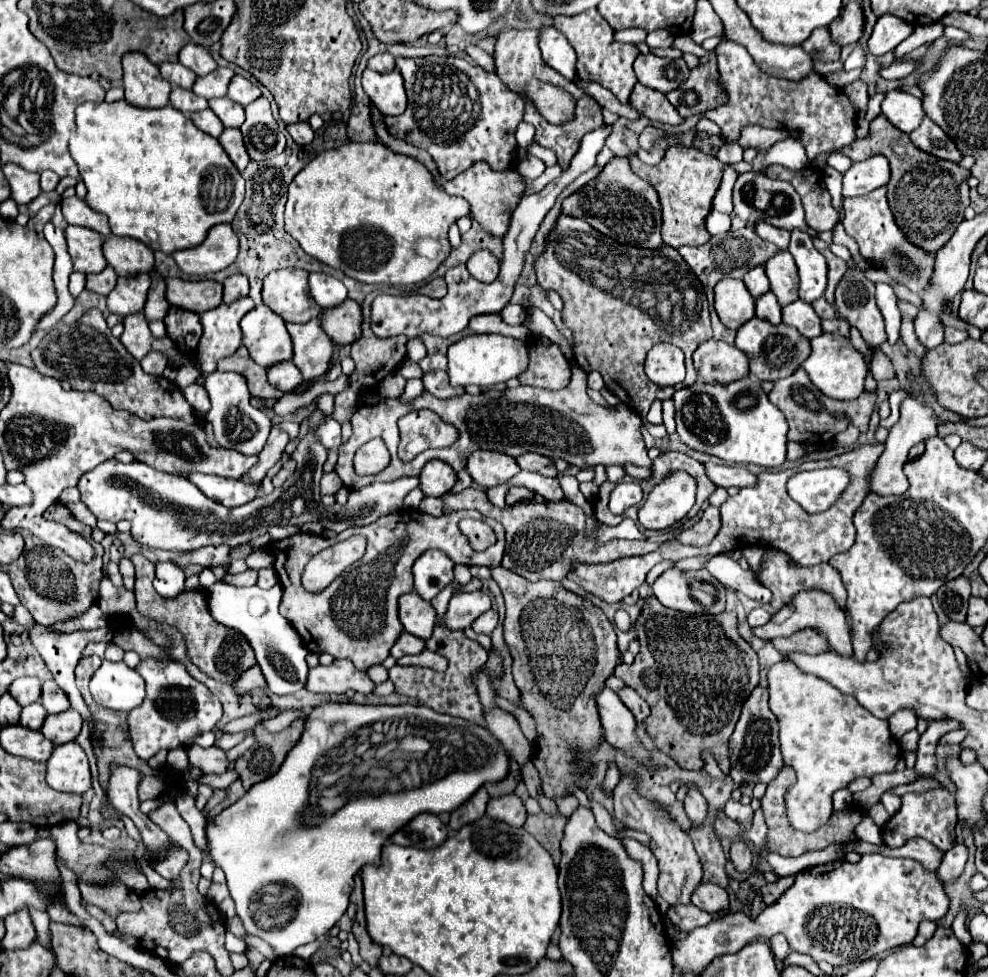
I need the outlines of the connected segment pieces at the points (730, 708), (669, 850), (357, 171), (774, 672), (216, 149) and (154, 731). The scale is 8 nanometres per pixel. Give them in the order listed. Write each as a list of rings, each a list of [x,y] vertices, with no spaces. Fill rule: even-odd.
[[[646,597],[634,629],[640,653],[632,665],[618,665],[614,675],[648,701],[650,717],[644,725],[656,749],[670,755],[682,769],[704,769],[702,751],[710,751],[718,767],[728,773],[728,739],[746,697],[760,681],[758,655],[738,633],[736,613],[688,617],[664,607],[656,597]]]
[[[624,777],[614,789],[614,817],[626,827],[634,831],[642,831],[650,835],[650,849],[658,857],[660,863],[660,877],[658,877],[658,893],[662,899],[666,899],[670,905],[678,903],[690,903],[690,895],[696,891],[696,887],[702,881],[702,865],[700,859],[692,847],[692,839],[686,831],[682,831],[668,813],[658,807],[654,801],[646,799],[638,793],[634,785],[634,777]]]
[[[344,143],[342,147],[338,149],[330,149],[330,151],[324,151],[320,153],[318,157],[314,157],[296,177],[294,181],[288,185],[288,201],[286,201],[286,211],[284,211],[284,219],[286,219],[286,233],[290,233],[298,243],[300,247],[312,255],[314,259],[334,267],[334,269],[340,269],[344,271],[348,277],[360,281],[360,283],[386,283],[386,285],[412,285],[412,283],[420,283],[424,279],[428,279],[436,269],[438,265],[442,263],[442,253],[448,253],[450,251],[450,243],[448,243],[448,229],[450,225],[460,219],[460,217],[466,217],[466,215],[472,215],[470,213],[470,205],[466,199],[462,197],[452,197],[448,195],[440,185],[434,183],[432,179],[432,173],[416,159],[412,157],[406,157],[406,155],[398,155],[390,149],[386,149],[382,143]],[[422,237],[432,237],[436,239],[442,249],[440,249],[440,255],[436,259],[428,259],[428,257],[422,257],[414,251],[414,245],[418,239]]]
[[[780,661],[768,671],[768,693],[770,693],[770,711],[776,715],[780,725],[780,751],[784,757],[784,765],[796,771],[796,783],[786,791],[786,815],[794,829],[812,833],[826,825],[832,817],[832,795],[838,789],[846,789],[858,777],[874,777],[878,773],[896,771],[898,761],[902,759],[902,747],[898,747],[896,739],[888,729],[888,721],[874,717],[868,709],[858,705],[858,701],[850,695],[840,693],[828,681],[804,673],[792,661]]]
[[[124,99],[122,101],[116,101],[116,103],[82,103],[76,109],[76,125],[78,125],[78,131],[76,131],[76,137],[70,141],[70,153],[72,153],[72,159],[76,161],[78,169],[80,169],[80,177],[84,181],[86,189],[88,189],[86,203],[94,211],[104,213],[110,219],[110,229],[112,229],[114,235],[124,235],[124,237],[138,239],[144,245],[148,245],[150,249],[162,251],[162,253],[168,253],[170,255],[170,253],[180,251],[180,249],[198,247],[206,239],[208,229],[212,225],[218,225],[218,223],[230,223],[234,219],[240,203],[244,201],[244,179],[242,179],[240,171],[234,167],[234,163],[230,161],[228,153],[218,143],[218,139],[210,137],[208,133],[202,133],[192,123],[190,117],[186,117],[178,109],[172,109],[170,105],[168,107],[162,107],[162,109],[140,109],[140,107],[128,105]]]
[[[148,657],[140,661],[136,671],[146,681],[146,701],[128,713],[128,729],[134,751],[140,759],[148,761],[162,749],[188,749],[198,735],[216,729],[216,723],[222,717],[222,703],[206,685],[196,681],[182,663]]]

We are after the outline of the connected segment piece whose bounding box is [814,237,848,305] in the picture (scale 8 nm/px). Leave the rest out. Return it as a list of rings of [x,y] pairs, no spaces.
[[[814,237],[814,247],[816,247],[816,249],[826,257],[826,261],[828,261],[828,281],[824,297],[831,305],[834,305],[834,289],[836,289],[838,281],[842,279],[842,275],[848,271],[848,267],[846,267],[846,263],[844,263],[842,259],[838,259],[838,257],[828,249],[828,245],[826,245],[822,239]]]

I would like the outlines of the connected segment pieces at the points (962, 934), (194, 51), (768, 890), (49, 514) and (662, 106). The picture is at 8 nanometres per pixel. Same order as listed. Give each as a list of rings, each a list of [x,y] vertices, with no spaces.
[[[964,911],[954,919],[952,931],[954,931],[954,935],[956,935],[958,939],[962,939],[962,943],[964,943],[966,947],[972,943],[972,937],[970,937],[970,933],[968,933],[968,929],[966,929],[966,915],[964,915]]]
[[[188,43],[188,45],[180,51],[180,63],[182,63],[184,67],[188,67],[190,71],[194,71],[198,77],[212,73],[212,71],[218,67],[216,61],[212,59],[212,55],[210,55],[204,47],[194,45],[194,43]]]
[[[780,877],[780,879],[774,881],[774,883],[766,883],[766,885],[760,889],[764,903],[766,903],[766,905],[772,905],[792,883],[794,883],[794,877]]]
[[[50,505],[48,509],[46,509],[46,513],[44,513],[44,517],[46,519],[54,519],[54,521],[60,521],[60,523],[64,523],[64,525],[68,525],[70,529],[74,529],[74,531],[78,531],[80,529],[80,523],[72,517],[72,513],[64,507],[64,505]]]
[[[640,83],[634,87],[634,91],[630,95],[630,105],[638,113],[642,113],[644,117],[654,119],[654,121],[662,121],[668,125],[678,125],[682,121],[678,111],[670,105],[670,101],[666,101],[664,93],[658,93]]]

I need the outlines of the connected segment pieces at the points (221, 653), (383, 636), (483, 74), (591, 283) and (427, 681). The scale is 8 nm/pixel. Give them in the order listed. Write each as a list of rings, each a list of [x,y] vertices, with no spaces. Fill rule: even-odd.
[[[132,555],[130,561],[134,563],[134,569],[136,569],[136,587],[134,587],[136,609],[140,611],[140,615],[144,615],[148,619],[154,619],[158,625],[176,627],[184,635],[186,649],[188,649],[188,659],[202,673],[206,673],[214,681],[218,681],[218,677],[220,677],[220,681],[232,683],[232,681],[238,681],[242,671],[256,665],[254,649],[250,649],[250,643],[246,641],[246,637],[242,637],[242,633],[234,633],[234,629],[226,629],[226,625],[218,625],[218,621],[214,621],[210,617],[208,591],[206,589],[182,591],[174,599],[160,597],[152,587],[156,565],[152,561],[148,561],[144,555]]]
[[[402,509],[400,511],[402,515],[392,513],[392,515],[380,517],[376,523],[370,523],[370,525],[364,525],[364,527],[350,527],[350,529],[344,529],[342,533],[338,533],[338,537],[366,535],[368,549],[366,549],[362,559],[352,563],[340,577],[336,577],[324,591],[318,591],[318,593],[304,589],[304,585],[300,581],[302,569],[314,553],[320,553],[322,549],[330,547],[332,539],[322,537],[322,535],[312,535],[312,533],[296,533],[288,539],[270,543],[270,551],[272,551],[272,557],[274,557],[274,569],[280,577],[280,583],[284,585],[284,597],[282,597],[282,603],[280,603],[280,613],[298,631],[298,635],[302,637],[302,643],[306,645],[308,651],[330,653],[336,659],[350,659],[356,665],[356,669],[360,669],[360,671],[366,671],[368,667],[384,661],[388,657],[392,645],[396,643],[396,639],[404,631],[404,627],[398,619],[398,597],[402,593],[412,591],[412,565],[428,549],[440,549],[442,553],[456,553],[456,563],[462,563],[462,565],[486,565],[486,567],[498,567],[500,565],[502,555],[504,555],[504,527],[498,521],[486,519],[488,525],[494,527],[494,533],[496,533],[496,539],[498,539],[496,545],[488,547],[486,551],[474,551],[470,547],[466,535],[458,529],[458,521],[464,519],[464,517],[484,519],[478,511],[454,511],[454,513],[442,515],[442,517],[430,517],[428,513],[412,513],[412,511],[414,509]]]
[[[430,55],[416,59],[398,57],[396,69],[404,77],[408,109],[396,117],[384,117],[388,131],[398,139],[406,139],[414,147],[428,151],[434,157],[438,171],[444,179],[454,179],[458,173],[466,171],[476,161],[486,161],[496,171],[506,171],[514,165],[514,155],[518,147],[514,133],[524,117],[524,103],[522,97],[510,91],[498,79],[496,73],[488,73],[480,65],[470,63],[456,55]]]
[[[560,215],[556,219],[554,229],[546,237],[546,249],[536,257],[534,263],[536,279],[540,287],[554,289],[562,301],[562,321],[574,335],[574,361],[584,371],[598,369],[606,381],[606,387],[630,409],[634,409],[644,421],[646,413],[654,399],[670,399],[675,391],[684,387],[680,385],[660,387],[652,381],[646,381],[644,359],[652,345],[656,343],[672,343],[678,345],[686,355],[686,385],[696,381],[696,369],[692,367],[692,353],[700,343],[712,339],[708,299],[700,281],[694,277],[692,269],[684,263],[676,249],[662,245],[660,249],[638,249],[632,245],[622,245],[596,229],[592,229],[586,221],[574,219],[568,215]]]
[[[440,625],[434,627],[432,637],[428,639],[428,649],[448,657],[448,669],[438,673],[426,667],[402,667],[394,665],[388,673],[396,685],[396,691],[409,698],[416,699],[421,705],[430,705],[438,713],[448,713],[454,717],[468,719],[472,723],[484,725],[484,707],[478,701],[476,685],[472,683],[472,675],[488,661],[488,651],[464,635],[464,631],[448,631]],[[456,661],[456,663],[454,663]]]

